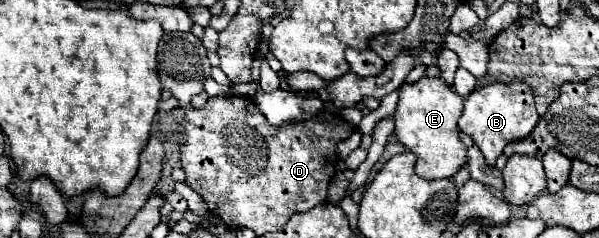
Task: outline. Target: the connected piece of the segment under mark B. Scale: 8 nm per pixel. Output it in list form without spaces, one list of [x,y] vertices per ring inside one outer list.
[[[514,80],[512,84],[494,82],[488,86],[474,88],[470,92],[470,96],[464,100],[464,112],[458,120],[458,126],[482,150],[486,164],[494,166],[494,162],[502,154],[504,146],[512,140],[526,138],[528,132],[532,132],[532,128],[536,126],[538,118],[540,116],[534,108],[534,96],[532,96],[530,84],[526,84],[524,80]]]

